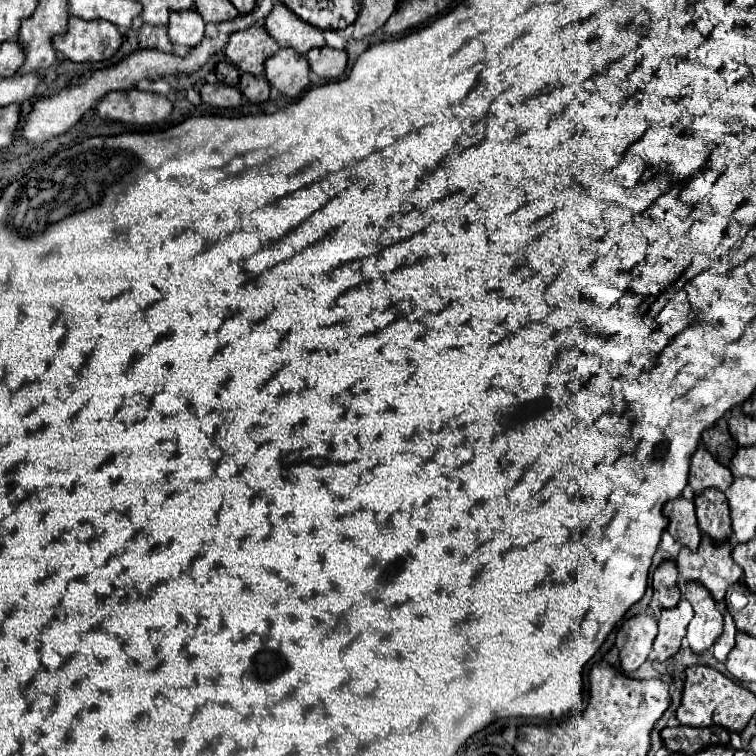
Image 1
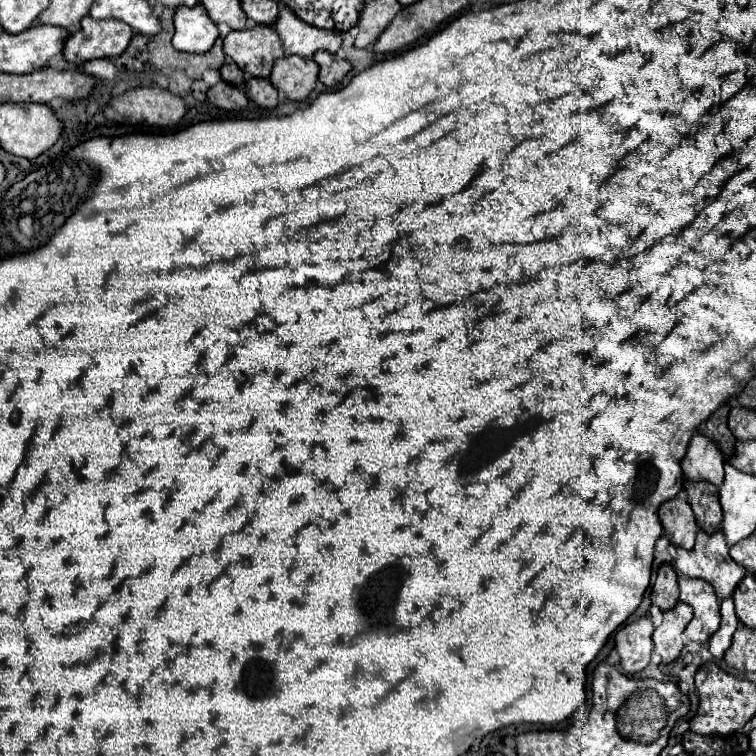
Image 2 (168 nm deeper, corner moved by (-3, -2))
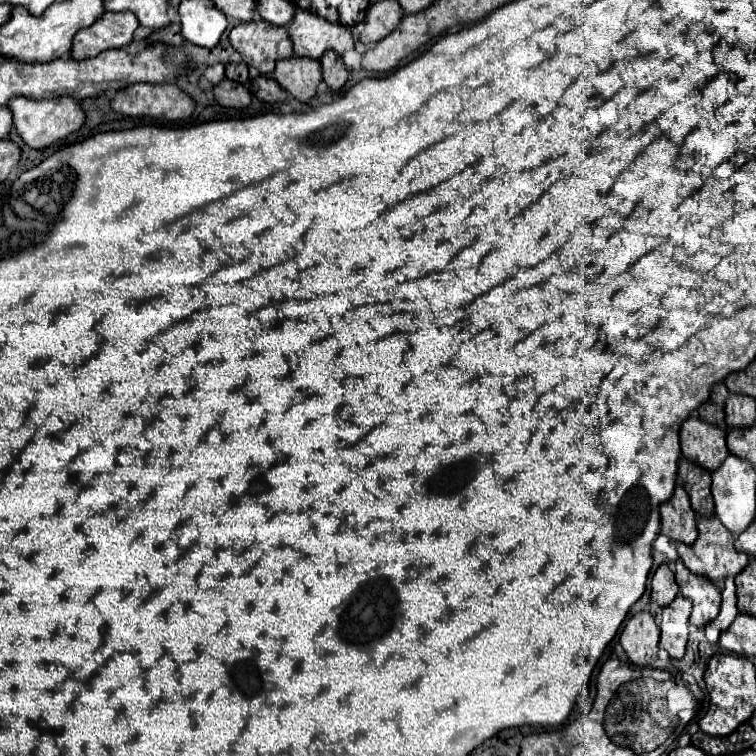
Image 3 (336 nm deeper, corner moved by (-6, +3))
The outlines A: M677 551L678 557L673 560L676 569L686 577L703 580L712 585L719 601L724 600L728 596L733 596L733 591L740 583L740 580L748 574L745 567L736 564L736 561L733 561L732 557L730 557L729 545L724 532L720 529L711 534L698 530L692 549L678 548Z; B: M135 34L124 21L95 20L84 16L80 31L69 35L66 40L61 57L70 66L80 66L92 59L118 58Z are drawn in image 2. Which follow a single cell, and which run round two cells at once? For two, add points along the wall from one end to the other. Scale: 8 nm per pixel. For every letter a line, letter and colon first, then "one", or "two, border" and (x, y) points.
A: one
B: one

